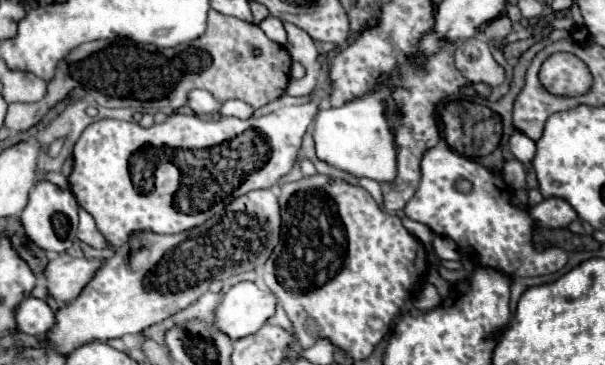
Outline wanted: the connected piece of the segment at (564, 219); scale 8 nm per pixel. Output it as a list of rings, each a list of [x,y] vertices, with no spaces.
[[[548,198],[530,208],[530,218],[542,228],[566,228],[578,218],[574,208],[562,198]]]

